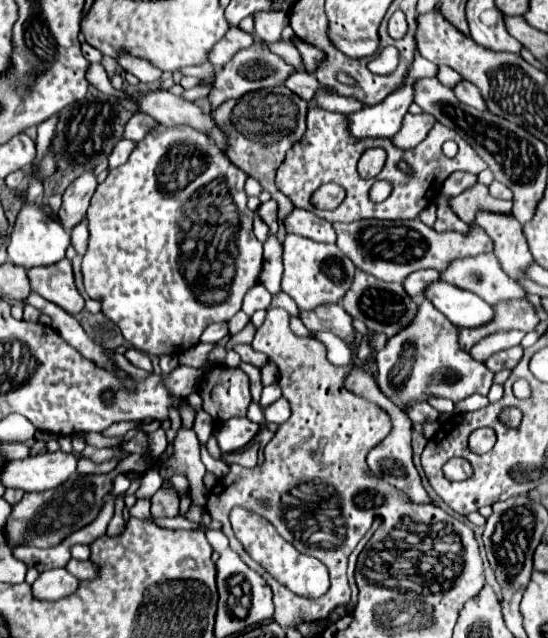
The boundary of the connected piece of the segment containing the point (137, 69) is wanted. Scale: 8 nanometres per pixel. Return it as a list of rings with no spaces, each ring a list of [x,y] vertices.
[[[120,54],[118,64],[120,64],[126,72],[134,74],[140,82],[156,82],[156,80],[160,80],[160,76],[162,76],[162,72],[160,72],[158,68],[152,68],[152,64],[148,64],[146,60],[140,60],[140,58],[136,58],[136,56],[124,56],[124,54]]]

